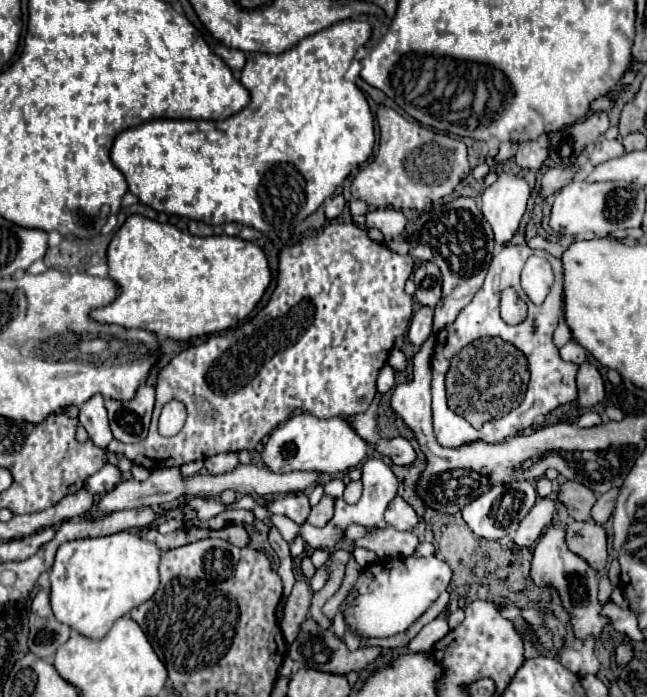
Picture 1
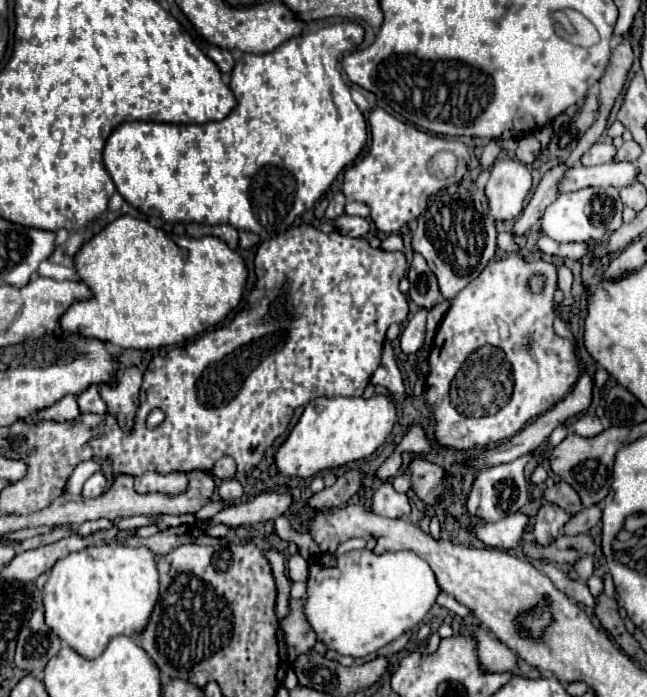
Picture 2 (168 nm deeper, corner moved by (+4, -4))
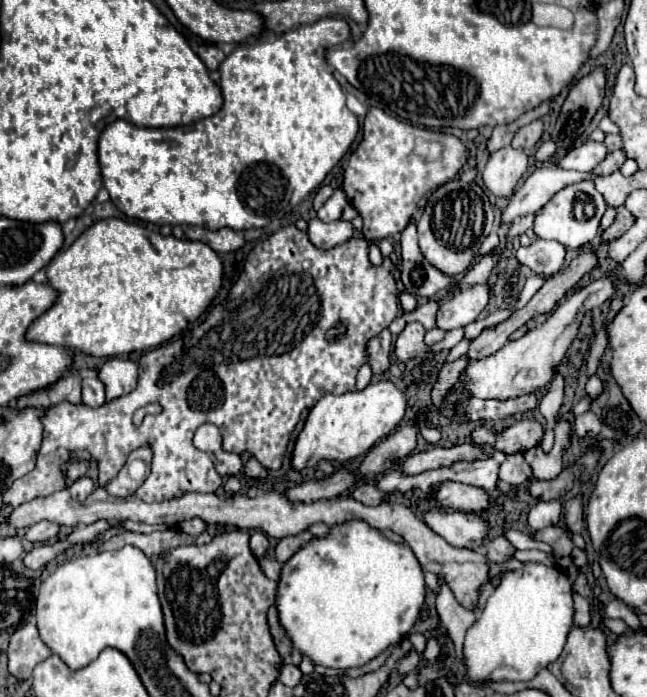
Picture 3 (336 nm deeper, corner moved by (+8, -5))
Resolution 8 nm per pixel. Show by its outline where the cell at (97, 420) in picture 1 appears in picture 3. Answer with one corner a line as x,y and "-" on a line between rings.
83,378
83,402
91,408
97,408
105,402
105,388
99,378

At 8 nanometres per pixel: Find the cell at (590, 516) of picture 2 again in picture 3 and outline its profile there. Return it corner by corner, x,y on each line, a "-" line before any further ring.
549,526
549,528
543,528
543,530
539,530
535,534
535,538
541,540
541,542
547,542
549,546
553,546
555,558
569,554
571,548
573,548
571,536
569,536
569,532
567,532
565,526

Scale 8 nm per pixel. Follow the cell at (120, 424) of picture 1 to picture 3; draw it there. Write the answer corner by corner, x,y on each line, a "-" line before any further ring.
111,358
99,368
97,376
105,386
107,400
111,402
119,396
129,394
137,386
138,365
136,362
131,362
131,360

